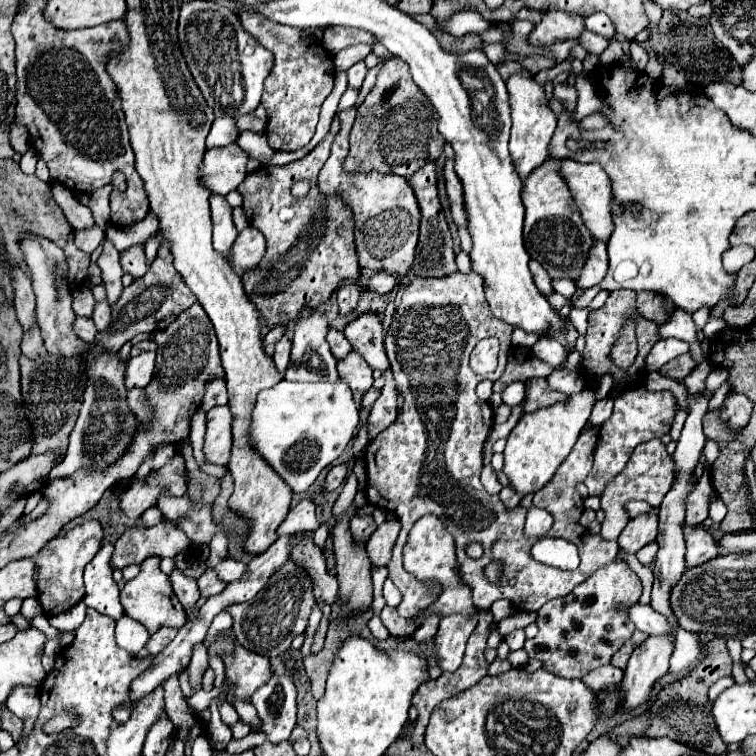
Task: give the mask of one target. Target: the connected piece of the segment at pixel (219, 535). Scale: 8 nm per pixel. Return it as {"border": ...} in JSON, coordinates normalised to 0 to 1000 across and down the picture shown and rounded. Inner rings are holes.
{"border":[[[287,702],[282,713],[275,720],[276,737],[272,742],[275,750],[284,751],[296,738],[302,729],[302,714],[294,702]]]}

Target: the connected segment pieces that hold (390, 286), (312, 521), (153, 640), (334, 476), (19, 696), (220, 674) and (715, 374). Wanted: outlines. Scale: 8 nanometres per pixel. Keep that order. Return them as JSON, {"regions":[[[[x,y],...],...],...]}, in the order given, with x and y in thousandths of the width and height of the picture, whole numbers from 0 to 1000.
{"regions":[[[[499,361],[496,366],[488,369],[485,380],[491,380],[499,388],[517,388],[525,380],[525,369],[520,364],[509,364],[509,361]]],[[[406,657],[380,679],[374,694],[369,694],[366,700],[366,710],[393,702],[414,702],[417,697],[422,697],[422,687],[417,684],[417,665],[411,657]]],[[[221,829],[210,832],[208,837],[202,837],[202,840],[197,843],[194,853],[192,853],[192,858],[194,858],[197,869],[205,869],[205,864],[216,861],[216,858],[226,851],[226,843],[231,843],[231,837],[234,837],[231,832],[221,832]]],[[[458,612],[442,616],[431,630],[430,640],[423,652],[430,653],[451,643],[455,639],[459,620],[460,615]]],[[[22,909],[20,914],[15,914],[7,933],[15,943],[33,954],[30,956],[30,975],[36,975],[41,970],[41,964],[46,962],[46,954],[52,948],[54,938],[52,911],[48,909]]],[[[275,865],[276,882],[279,882],[284,889],[284,909],[291,910],[296,902],[298,892],[296,892],[296,877],[294,872],[290,869],[284,869],[282,866]]],[[[951,488],[942,491],[934,501],[934,515],[946,519],[963,501],[962,491]]]]}

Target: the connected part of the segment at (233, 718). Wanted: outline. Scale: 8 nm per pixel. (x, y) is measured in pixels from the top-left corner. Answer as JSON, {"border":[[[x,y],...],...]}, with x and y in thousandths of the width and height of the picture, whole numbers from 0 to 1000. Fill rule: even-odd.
{"border":[[[295,930],[295,933],[290,935],[290,943],[292,943],[292,951],[295,951],[295,956],[298,956],[300,962],[308,962],[308,959],[316,954],[313,940],[311,940],[303,930]]]}

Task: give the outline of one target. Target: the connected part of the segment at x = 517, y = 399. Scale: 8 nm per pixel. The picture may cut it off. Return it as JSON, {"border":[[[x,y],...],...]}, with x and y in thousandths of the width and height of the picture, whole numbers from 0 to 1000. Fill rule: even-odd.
{"border":[[[676,507],[663,522],[665,522],[665,533],[681,538],[681,536],[687,536],[692,530],[694,512],[692,512],[692,507]]]}

